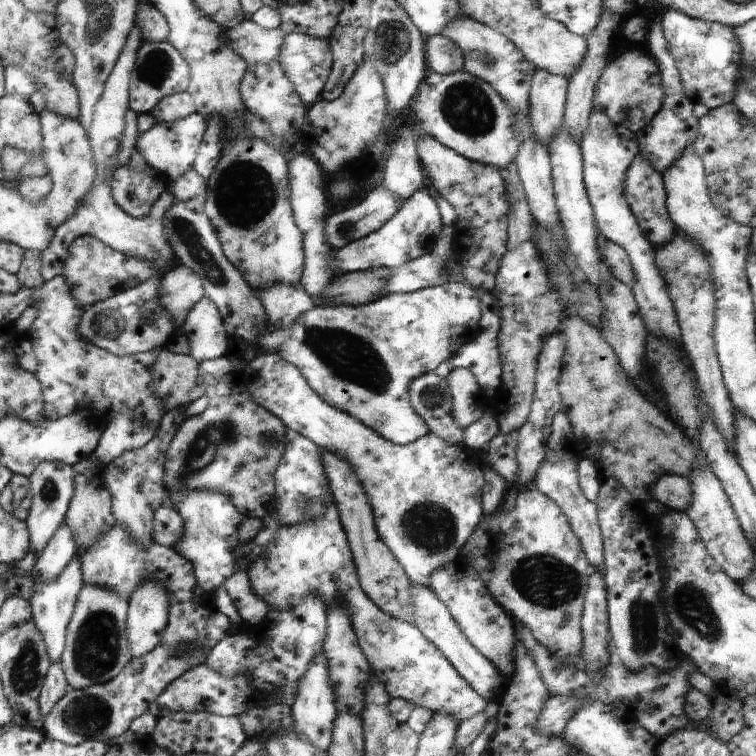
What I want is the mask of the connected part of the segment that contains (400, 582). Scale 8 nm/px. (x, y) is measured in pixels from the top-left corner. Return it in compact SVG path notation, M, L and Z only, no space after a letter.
M320 449L320 454L332 500L334 500L341 516L342 527L348 534L349 547L352 548L353 559L356 561L356 572L361 590L382 611L413 624L411 616L413 609L407 598L409 584L412 582L405 574L404 568L398 563L396 556L377 534L372 504L370 504L360 480L354 475L353 468L344 458L323 449Z

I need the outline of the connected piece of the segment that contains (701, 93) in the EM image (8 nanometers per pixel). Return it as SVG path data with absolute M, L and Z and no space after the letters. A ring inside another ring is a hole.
M672 7L664 13L663 36L680 71L686 96L694 104L704 104L709 110L732 104L735 87L742 76L741 51L733 29L716 22L692 19Z

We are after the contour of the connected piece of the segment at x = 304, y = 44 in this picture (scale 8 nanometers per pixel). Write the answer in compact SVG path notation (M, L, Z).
M286 33L283 37L277 62L290 82L293 83L300 98L306 98L308 106L314 105L321 98L322 90L333 66L333 55L329 39L313 38L301 33Z

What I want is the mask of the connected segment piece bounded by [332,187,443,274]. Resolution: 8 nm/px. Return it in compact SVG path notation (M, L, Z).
M423 187L413 197L403 202L401 210L393 218L369 236L353 241L340 249L334 250L337 272L352 273L369 269L392 268L407 263L414 258L432 253L443 224L435 200Z

